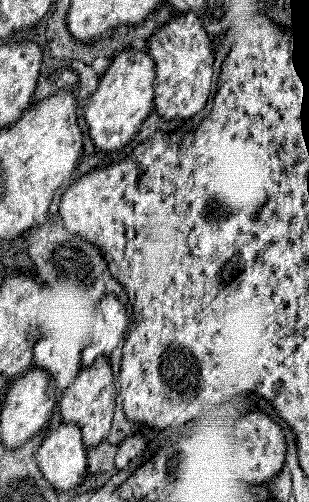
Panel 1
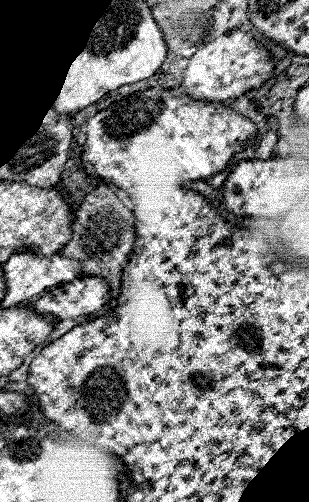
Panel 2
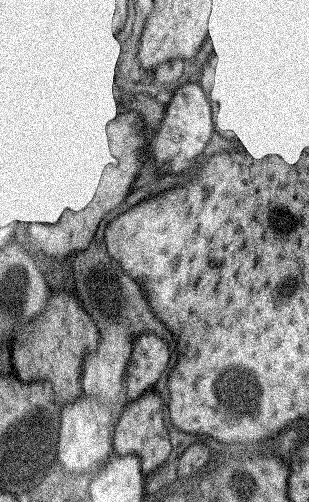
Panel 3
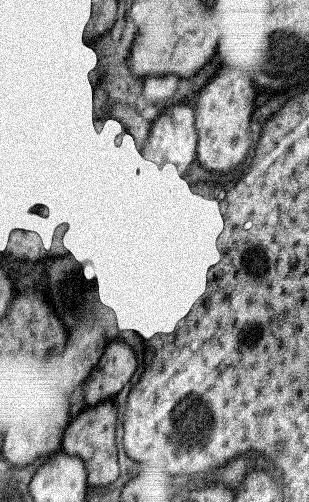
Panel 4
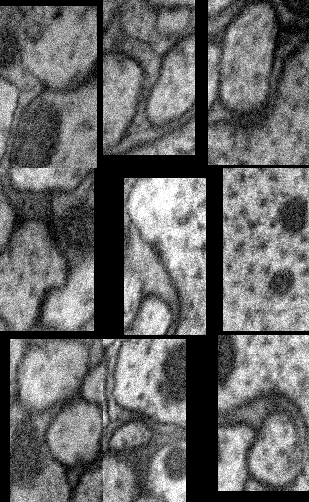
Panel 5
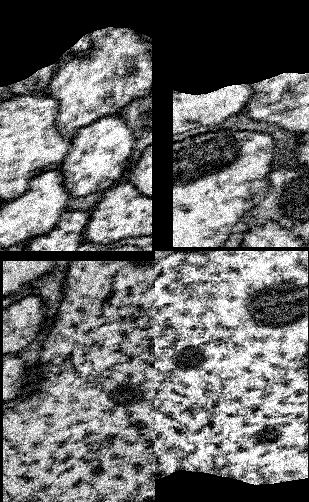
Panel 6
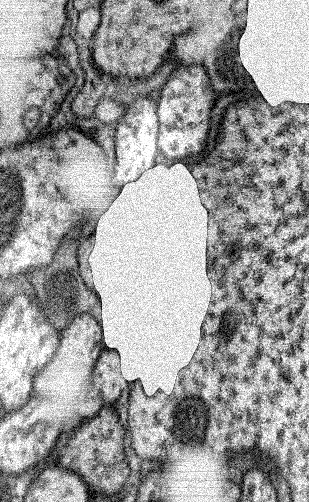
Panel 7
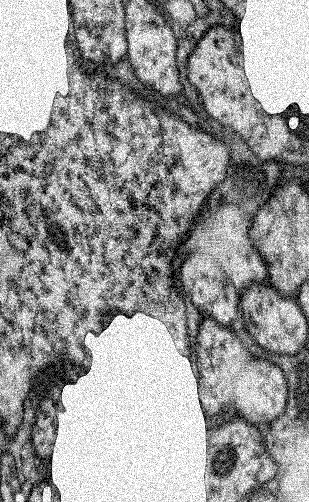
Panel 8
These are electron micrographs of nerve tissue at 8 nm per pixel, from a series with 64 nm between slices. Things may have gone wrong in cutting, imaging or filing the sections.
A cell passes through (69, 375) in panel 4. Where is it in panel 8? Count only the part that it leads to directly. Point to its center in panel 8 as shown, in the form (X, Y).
(228, 237)

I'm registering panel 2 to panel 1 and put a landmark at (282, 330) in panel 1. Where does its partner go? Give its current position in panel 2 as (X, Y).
(195, 456)

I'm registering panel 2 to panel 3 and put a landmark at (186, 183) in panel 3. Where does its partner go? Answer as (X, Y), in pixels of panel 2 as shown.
(223, 217)

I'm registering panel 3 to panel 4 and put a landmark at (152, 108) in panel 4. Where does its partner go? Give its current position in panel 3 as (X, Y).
(164, 92)

